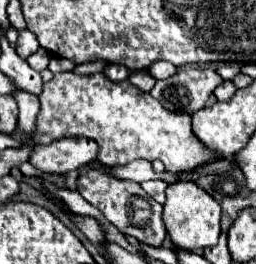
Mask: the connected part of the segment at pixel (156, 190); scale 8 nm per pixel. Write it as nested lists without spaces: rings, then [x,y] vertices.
[[[155,179],[155,181],[145,181],[145,183],[141,183],[141,187],[147,191],[147,195],[151,195],[155,201],[159,201],[161,205],[165,203],[165,189],[167,189],[167,183],[165,181],[159,181],[159,179]]]

